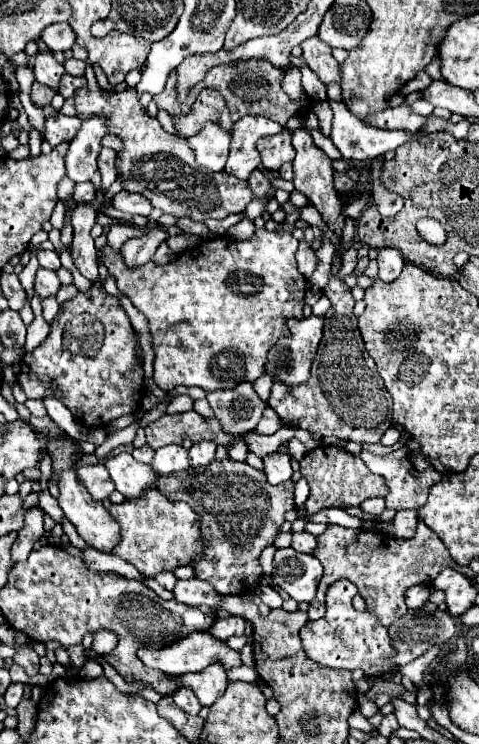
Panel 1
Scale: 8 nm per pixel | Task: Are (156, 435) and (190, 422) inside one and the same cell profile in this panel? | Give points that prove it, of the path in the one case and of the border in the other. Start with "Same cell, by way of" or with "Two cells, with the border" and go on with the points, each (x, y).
Same cell, by way of (173, 428)

